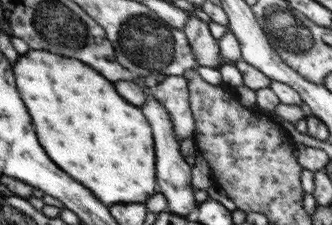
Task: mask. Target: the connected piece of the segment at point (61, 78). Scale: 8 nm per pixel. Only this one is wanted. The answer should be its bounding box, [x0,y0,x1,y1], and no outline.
[16,48,158,206]

